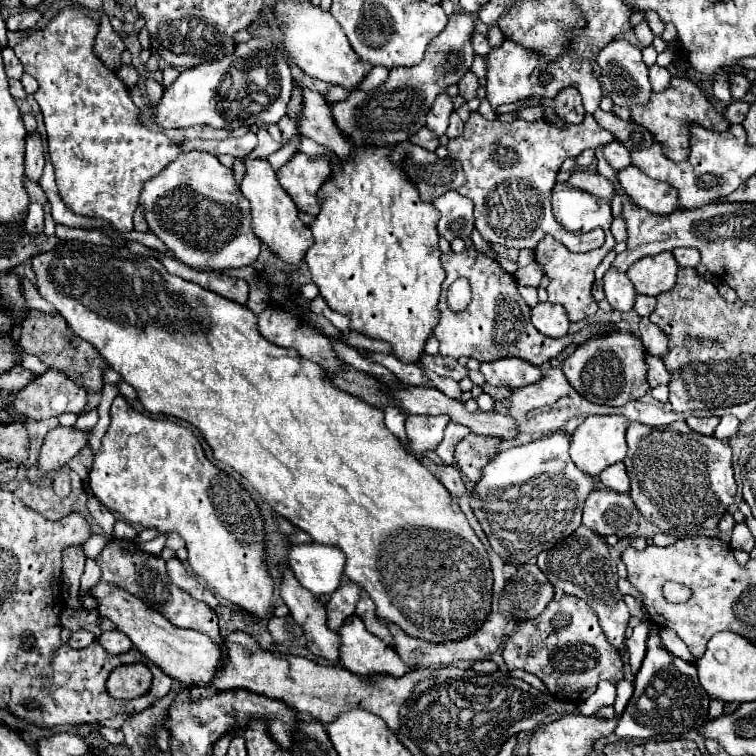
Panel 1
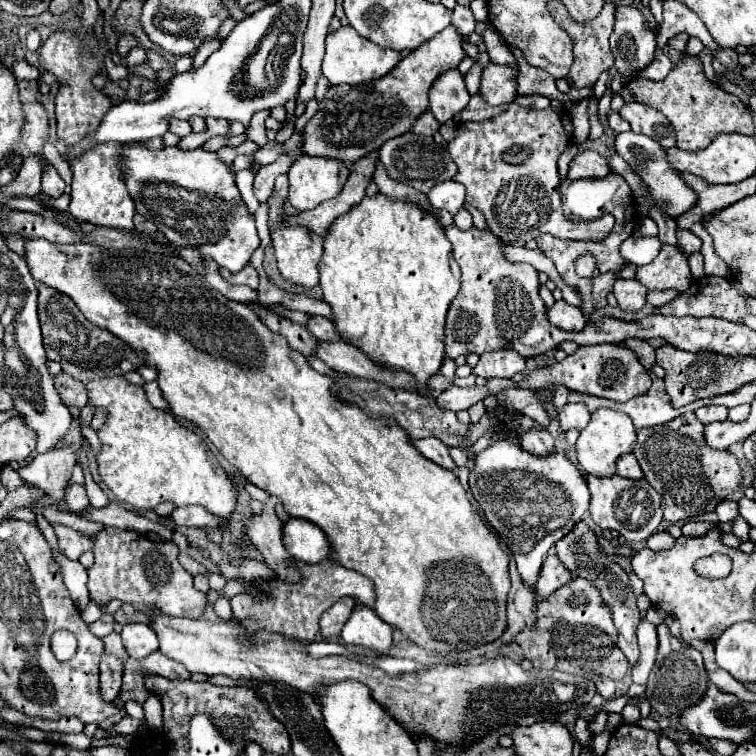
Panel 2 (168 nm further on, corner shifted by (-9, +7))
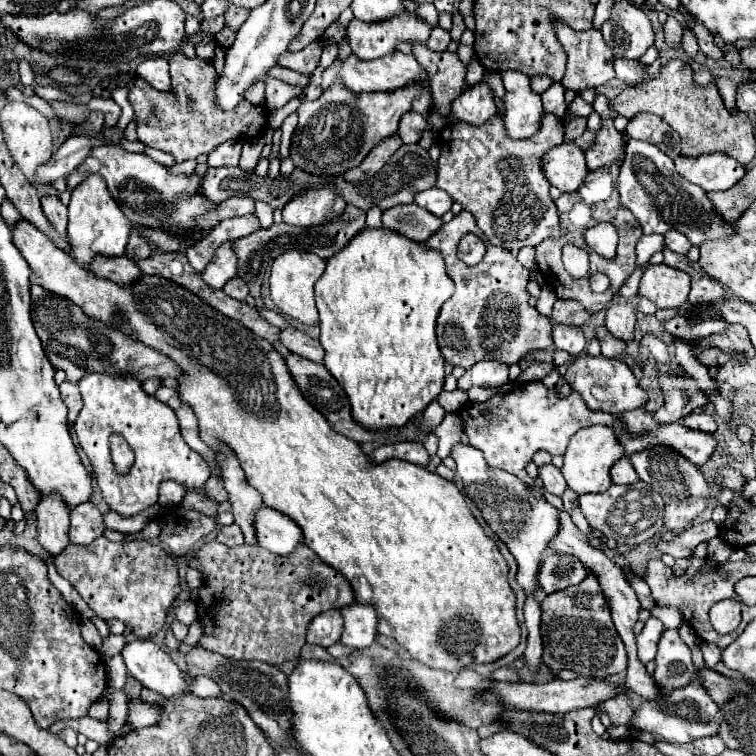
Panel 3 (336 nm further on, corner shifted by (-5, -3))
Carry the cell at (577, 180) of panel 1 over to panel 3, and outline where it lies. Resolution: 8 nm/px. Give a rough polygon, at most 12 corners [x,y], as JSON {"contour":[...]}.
{"contour":[[574,142],[544,156],[550,184],[578,190],[590,172]]}

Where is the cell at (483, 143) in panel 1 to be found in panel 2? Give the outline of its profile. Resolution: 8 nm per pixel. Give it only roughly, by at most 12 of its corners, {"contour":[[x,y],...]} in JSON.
{"contour":[[512,102],[448,142],[488,230],[604,240],[614,216],[570,222],[564,108]]}

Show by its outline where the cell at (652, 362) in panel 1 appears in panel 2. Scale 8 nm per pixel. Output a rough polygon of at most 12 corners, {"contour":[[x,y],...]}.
{"contour":[[628,338],[622,346],[638,356],[646,370],[652,370],[656,352],[646,340]]}

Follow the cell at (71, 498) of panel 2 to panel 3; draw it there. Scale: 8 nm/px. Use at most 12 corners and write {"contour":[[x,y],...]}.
{"contour":[[92,504],[70,510],[70,542],[90,544],[104,522]]}

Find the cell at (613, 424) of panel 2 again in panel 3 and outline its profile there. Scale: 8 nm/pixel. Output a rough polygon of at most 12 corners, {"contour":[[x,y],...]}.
{"contour":[[606,426],[578,430],[562,474],[578,494],[610,488],[622,444]]}

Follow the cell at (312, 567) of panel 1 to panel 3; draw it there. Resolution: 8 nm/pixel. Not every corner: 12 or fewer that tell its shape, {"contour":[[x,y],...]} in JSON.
{"contour":[[268,506],[256,512],[260,546],[288,556],[304,542],[298,524]]}

